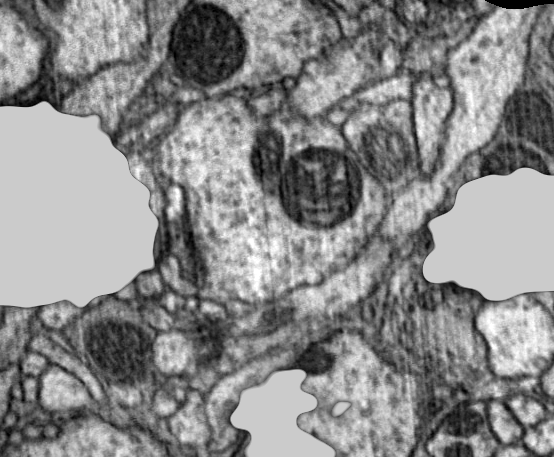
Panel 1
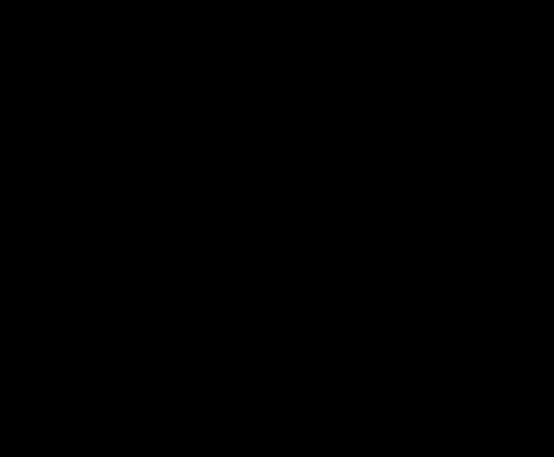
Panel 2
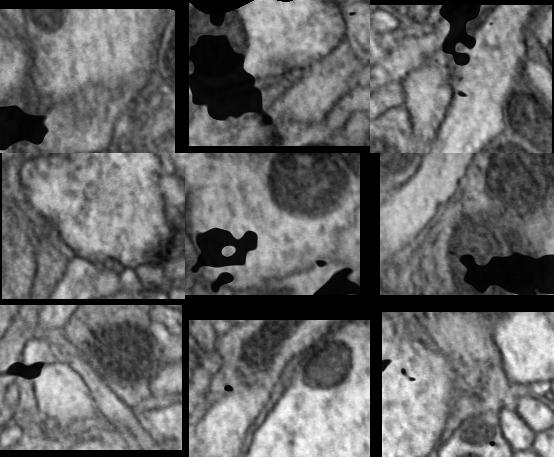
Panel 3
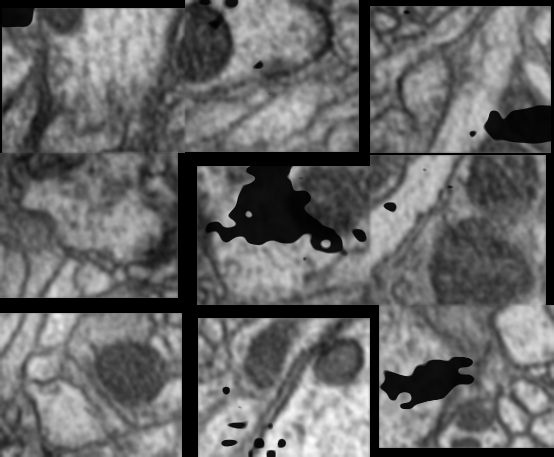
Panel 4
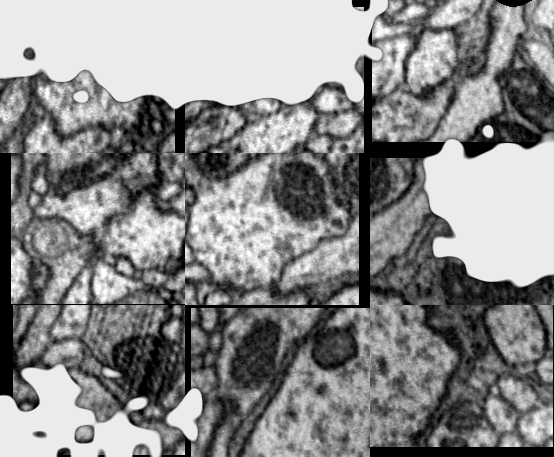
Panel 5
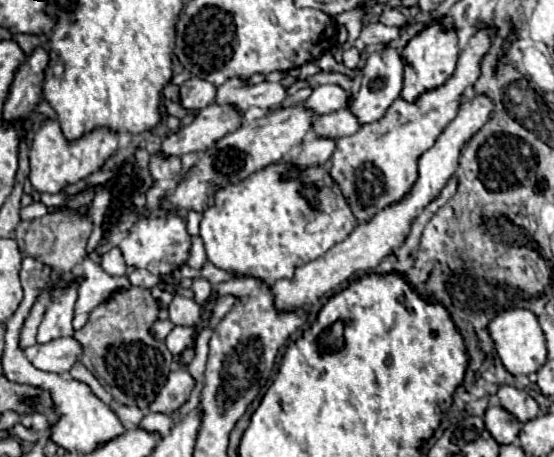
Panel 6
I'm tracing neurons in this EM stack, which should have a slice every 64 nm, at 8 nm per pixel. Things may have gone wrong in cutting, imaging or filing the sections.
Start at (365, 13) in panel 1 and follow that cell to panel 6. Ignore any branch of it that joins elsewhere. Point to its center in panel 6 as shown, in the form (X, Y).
(392, 17)

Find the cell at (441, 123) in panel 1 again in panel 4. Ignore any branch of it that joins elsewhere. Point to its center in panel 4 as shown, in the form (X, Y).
(425, 88)

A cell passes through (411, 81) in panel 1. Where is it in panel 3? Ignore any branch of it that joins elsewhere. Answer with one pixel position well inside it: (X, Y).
(357, 99)

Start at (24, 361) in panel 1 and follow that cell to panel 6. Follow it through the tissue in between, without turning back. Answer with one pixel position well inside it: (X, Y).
(60, 356)

